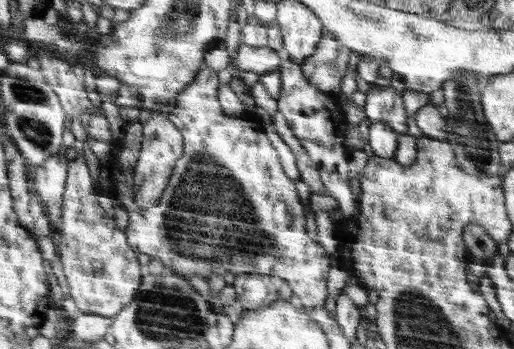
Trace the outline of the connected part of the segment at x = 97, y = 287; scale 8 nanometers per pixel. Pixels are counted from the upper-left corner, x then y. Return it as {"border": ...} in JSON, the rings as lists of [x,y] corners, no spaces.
{"border":[[[79,156],[70,162],[70,172],[68,177],[68,189],[65,196],[63,229],[58,235],[52,235],[54,244],[62,258],[64,272],[70,285],[70,293],[83,313],[98,313],[107,317],[115,318],[128,305],[131,305],[141,289],[142,277],[141,261],[139,252],[131,247],[128,233],[121,231],[117,227],[117,221],[113,214],[107,213],[97,197],[95,191],[95,179],[91,175],[89,163],[84,156]]]}

